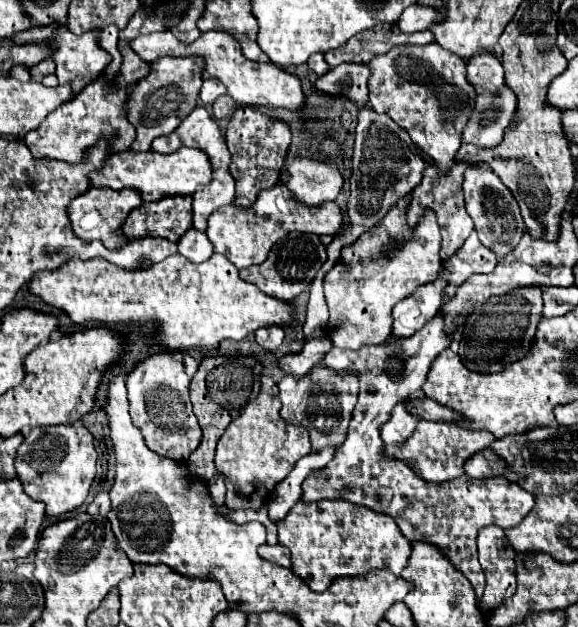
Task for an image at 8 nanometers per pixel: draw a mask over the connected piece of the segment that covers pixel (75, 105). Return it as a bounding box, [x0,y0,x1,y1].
[24,80,136,162]

